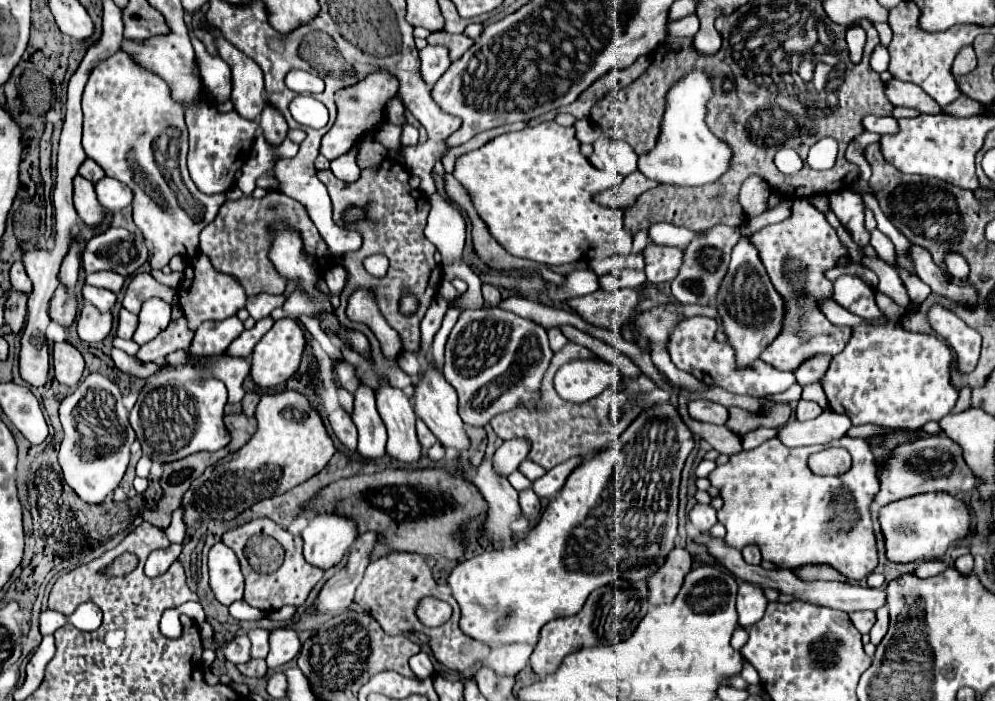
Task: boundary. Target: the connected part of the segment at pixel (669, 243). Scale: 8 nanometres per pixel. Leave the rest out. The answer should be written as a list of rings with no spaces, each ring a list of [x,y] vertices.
[[[660,223],[648,231],[648,241],[660,247],[684,247],[696,235],[697,232],[684,227],[672,227],[668,223]]]

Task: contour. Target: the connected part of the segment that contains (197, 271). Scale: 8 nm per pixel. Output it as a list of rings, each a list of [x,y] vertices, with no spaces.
[[[198,253],[196,257],[192,257],[186,265],[184,271],[184,281],[180,285],[178,291],[180,297],[180,305],[184,315],[188,317],[188,325],[194,331],[202,321],[220,321],[226,317],[232,317],[238,309],[242,309],[246,305],[246,293],[244,287],[240,285],[240,281],[236,281],[236,277],[228,277],[224,273],[216,273],[216,269],[212,267],[210,259],[202,253]]]

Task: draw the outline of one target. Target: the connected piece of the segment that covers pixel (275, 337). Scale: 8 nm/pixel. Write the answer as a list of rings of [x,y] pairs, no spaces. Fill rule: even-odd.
[[[284,317],[280,321],[276,321],[272,325],[272,329],[260,339],[260,343],[254,347],[254,353],[250,357],[250,379],[262,387],[276,387],[282,385],[286,379],[290,379],[294,375],[294,371],[300,365],[300,357],[302,357],[302,349],[304,349],[304,331],[298,325],[298,321]]]

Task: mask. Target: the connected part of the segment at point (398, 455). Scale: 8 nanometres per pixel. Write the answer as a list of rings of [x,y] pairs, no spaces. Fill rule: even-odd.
[[[382,383],[376,391],[376,407],[388,433],[386,455],[400,463],[418,463],[422,459],[422,445],[416,437],[416,415],[408,395]]]

